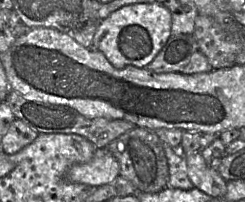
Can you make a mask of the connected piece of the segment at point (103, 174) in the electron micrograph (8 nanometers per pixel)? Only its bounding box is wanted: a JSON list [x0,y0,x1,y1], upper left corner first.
[66,149,119,186]

